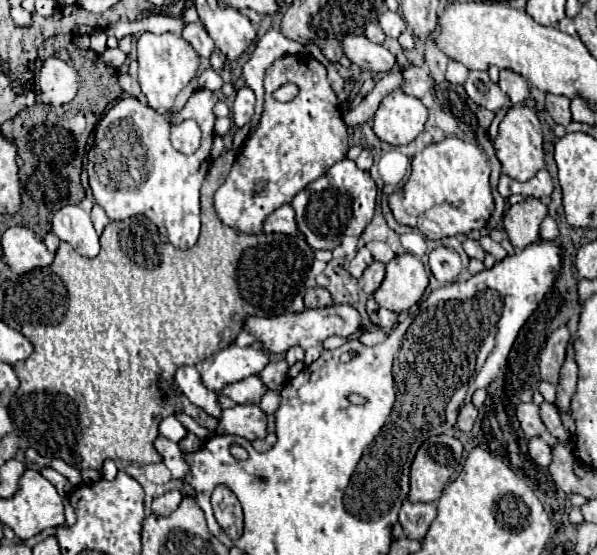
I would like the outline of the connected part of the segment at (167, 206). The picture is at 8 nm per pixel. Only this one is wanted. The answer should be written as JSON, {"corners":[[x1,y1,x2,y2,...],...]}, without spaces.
{"corners":[[196,90,190,100,186,102,184,110,178,112,174,118,192,118,198,122,202,130,202,144,200,148,186,156,170,148,168,140,168,122,164,120,162,114,152,110,150,106,142,104,140,100,132,96,120,98,108,114,100,120,96,134,94,134,94,146,88,152,88,178,90,178,90,188,96,198,96,202,106,210,110,220,126,220,132,216,146,216,150,222,158,226,158,232,168,238,176,248,188,250,198,242,200,236,200,184,210,168,210,148,214,140,214,112,212,108,216,106,218,98,210,90]]}

